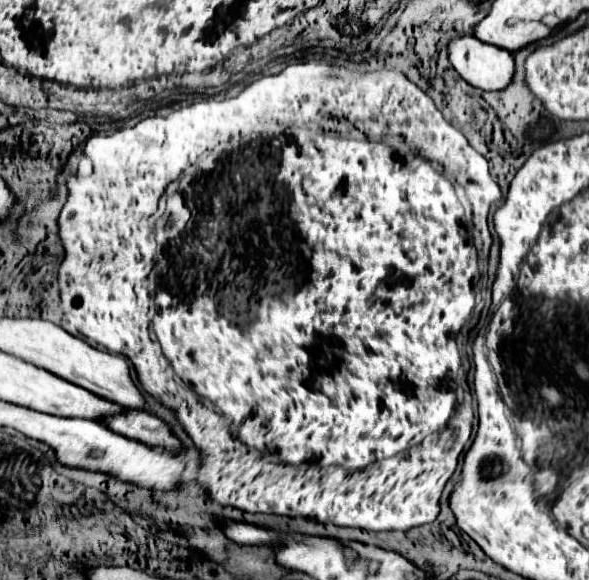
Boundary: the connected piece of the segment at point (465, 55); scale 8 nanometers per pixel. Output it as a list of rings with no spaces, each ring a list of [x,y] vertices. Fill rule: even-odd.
[[[456,37],[450,41],[448,51],[450,51],[450,63],[470,85],[484,91],[500,91],[512,83],[516,69],[514,69],[514,55],[510,51],[482,43],[476,37]]]

